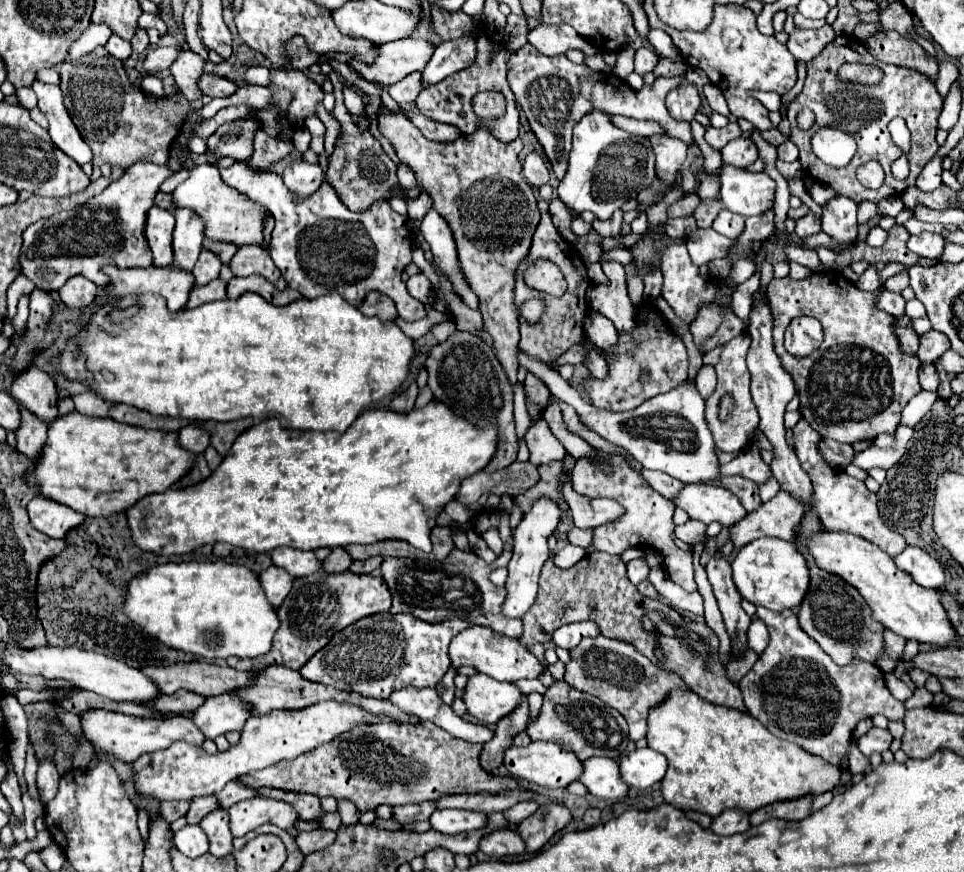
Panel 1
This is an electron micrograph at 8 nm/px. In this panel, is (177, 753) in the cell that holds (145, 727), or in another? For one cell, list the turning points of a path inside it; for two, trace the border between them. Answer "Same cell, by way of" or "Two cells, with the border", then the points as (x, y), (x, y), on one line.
Two cells, with the border (132, 765), (141, 755), (165, 750), (179, 741), (202, 747)

